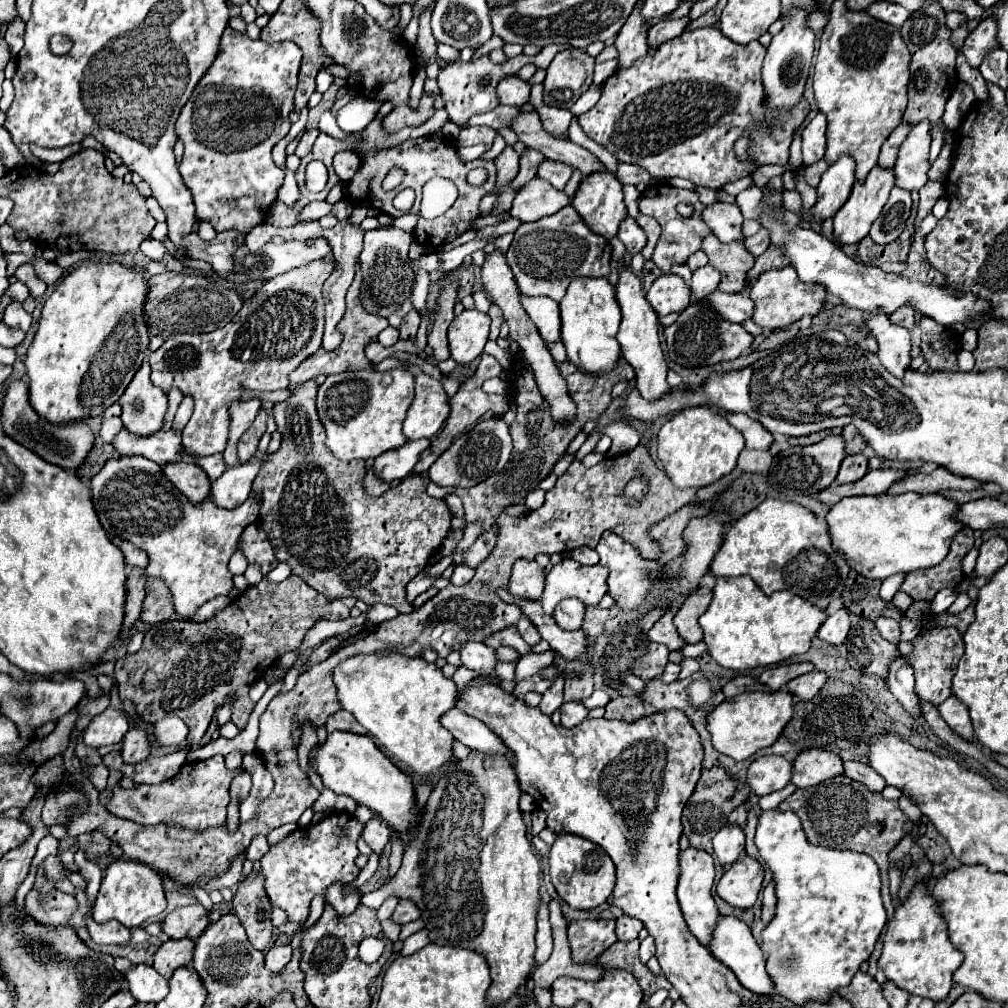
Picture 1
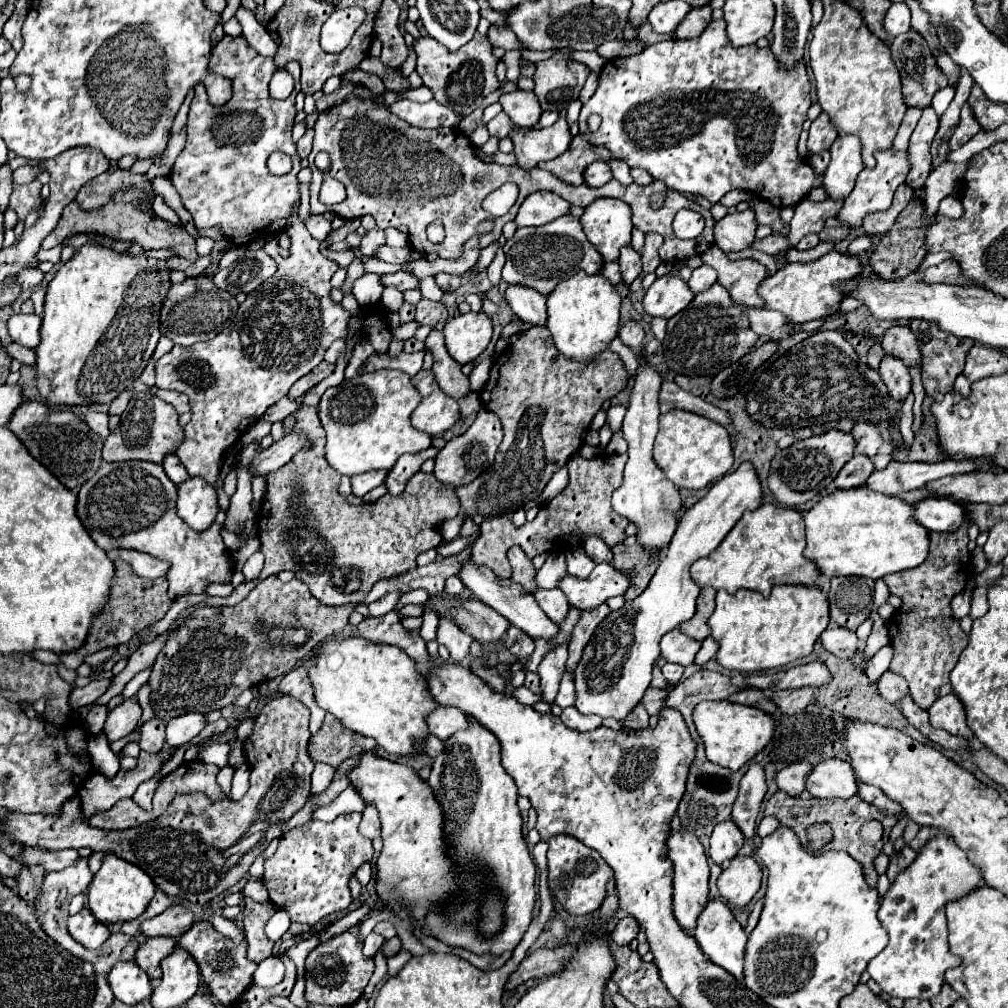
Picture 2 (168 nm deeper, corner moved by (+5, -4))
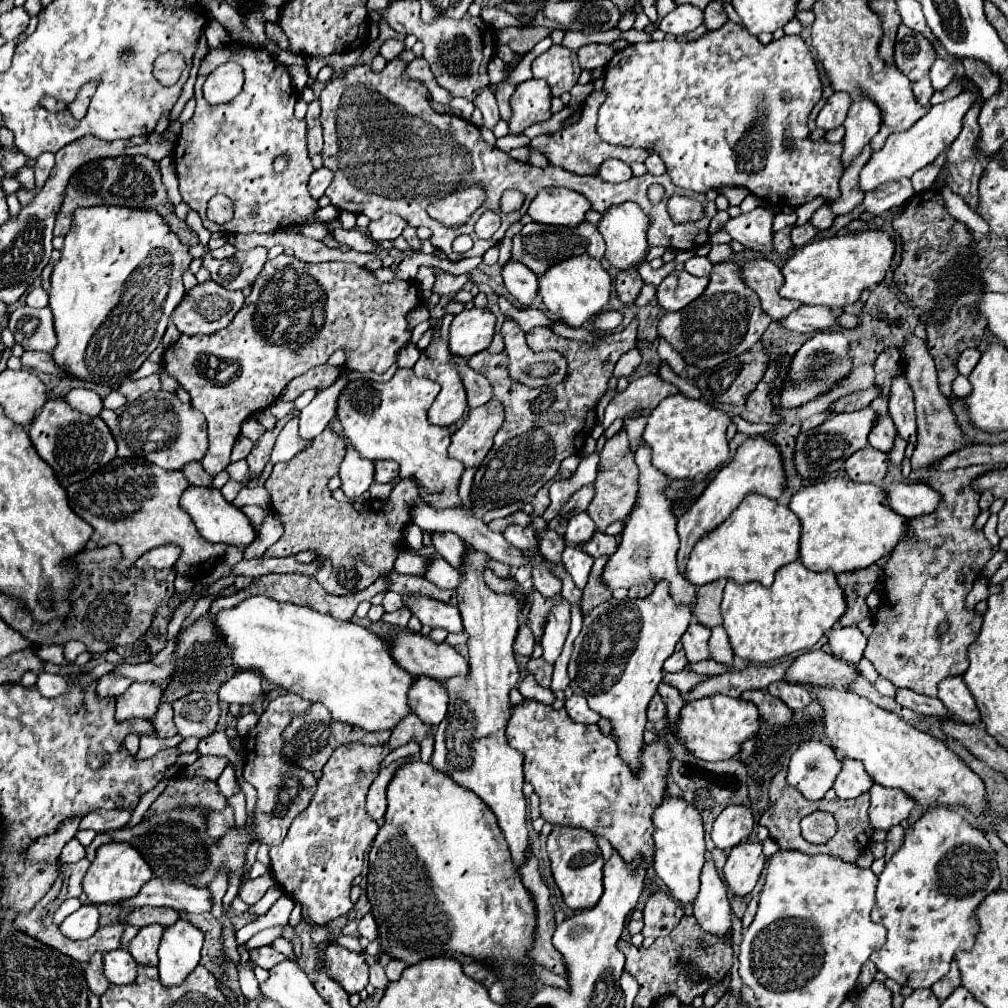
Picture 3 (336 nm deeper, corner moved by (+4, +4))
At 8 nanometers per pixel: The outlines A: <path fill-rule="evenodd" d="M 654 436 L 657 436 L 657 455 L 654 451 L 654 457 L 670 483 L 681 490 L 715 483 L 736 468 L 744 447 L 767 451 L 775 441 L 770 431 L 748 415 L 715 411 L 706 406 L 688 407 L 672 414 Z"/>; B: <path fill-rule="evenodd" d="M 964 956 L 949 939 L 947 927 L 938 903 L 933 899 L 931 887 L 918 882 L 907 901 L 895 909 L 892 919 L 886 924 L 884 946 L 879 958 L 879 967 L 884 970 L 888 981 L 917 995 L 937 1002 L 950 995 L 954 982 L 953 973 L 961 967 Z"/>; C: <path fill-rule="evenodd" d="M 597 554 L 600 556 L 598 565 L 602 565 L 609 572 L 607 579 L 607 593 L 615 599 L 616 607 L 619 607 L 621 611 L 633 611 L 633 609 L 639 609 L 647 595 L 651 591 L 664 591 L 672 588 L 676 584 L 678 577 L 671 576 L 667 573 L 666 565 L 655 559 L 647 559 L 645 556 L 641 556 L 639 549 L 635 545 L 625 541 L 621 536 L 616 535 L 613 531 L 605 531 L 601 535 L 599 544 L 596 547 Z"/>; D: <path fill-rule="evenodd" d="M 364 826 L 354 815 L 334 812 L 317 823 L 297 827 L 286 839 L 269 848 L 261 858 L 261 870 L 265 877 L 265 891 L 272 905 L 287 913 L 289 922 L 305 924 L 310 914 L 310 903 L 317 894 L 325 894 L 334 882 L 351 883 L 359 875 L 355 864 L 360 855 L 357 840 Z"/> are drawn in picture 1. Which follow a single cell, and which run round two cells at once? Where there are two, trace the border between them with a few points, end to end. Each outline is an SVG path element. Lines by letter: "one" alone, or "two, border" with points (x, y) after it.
A: two, border (717, 412), (720, 412), (740, 432), (744, 438), (745, 446)
B: one
C: one
D: one

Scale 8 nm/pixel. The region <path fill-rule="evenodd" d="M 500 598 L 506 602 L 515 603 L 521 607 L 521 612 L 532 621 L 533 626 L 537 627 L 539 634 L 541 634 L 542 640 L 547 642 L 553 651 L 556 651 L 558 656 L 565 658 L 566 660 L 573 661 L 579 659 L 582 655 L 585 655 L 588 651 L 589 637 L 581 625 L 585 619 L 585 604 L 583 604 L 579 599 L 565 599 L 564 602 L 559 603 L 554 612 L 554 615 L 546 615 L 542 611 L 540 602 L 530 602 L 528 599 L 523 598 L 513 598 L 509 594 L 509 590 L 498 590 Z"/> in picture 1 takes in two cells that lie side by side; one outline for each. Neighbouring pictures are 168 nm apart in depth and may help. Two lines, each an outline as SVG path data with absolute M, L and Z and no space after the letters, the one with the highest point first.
M498 590L500 598L506 602L515 603L521 607L521 612L537 627L542 640L547 642L558 656L573 661L585 655L588 651L589 637L583 629L577 631L565 631L557 626L552 616L542 611L540 602L530 602L528 599L513 598L509 590Z
M565 599L564 602L557 605L552 617L561 629L577 631L581 630L581 625L583 625L585 610L585 604L579 601L579 599Z

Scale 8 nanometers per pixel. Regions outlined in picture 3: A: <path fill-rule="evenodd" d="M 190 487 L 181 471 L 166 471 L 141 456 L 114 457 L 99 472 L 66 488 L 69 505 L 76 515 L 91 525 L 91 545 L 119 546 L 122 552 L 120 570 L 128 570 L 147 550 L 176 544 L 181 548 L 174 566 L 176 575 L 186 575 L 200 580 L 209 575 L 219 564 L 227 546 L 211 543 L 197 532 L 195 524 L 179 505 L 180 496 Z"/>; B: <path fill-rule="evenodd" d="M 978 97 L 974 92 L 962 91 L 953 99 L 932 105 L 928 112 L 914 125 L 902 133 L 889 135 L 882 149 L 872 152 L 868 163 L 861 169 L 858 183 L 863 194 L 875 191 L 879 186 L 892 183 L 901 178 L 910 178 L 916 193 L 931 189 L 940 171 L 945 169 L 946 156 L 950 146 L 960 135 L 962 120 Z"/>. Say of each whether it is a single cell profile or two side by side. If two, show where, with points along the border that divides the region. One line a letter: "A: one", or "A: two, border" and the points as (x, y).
A: one
B: two, border (949, 146), (930, 163), (917, 170), (910, 178)

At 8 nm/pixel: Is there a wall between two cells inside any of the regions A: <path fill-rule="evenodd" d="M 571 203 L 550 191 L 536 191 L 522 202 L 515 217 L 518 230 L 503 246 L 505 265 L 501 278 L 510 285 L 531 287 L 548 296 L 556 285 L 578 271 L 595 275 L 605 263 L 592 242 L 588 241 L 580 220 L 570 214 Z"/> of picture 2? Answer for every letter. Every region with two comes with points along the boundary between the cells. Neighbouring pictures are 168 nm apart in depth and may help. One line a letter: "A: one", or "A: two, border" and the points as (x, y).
A: two, border (569, 214), (564, 214), (543, 225), (520, 226), (518, 228)

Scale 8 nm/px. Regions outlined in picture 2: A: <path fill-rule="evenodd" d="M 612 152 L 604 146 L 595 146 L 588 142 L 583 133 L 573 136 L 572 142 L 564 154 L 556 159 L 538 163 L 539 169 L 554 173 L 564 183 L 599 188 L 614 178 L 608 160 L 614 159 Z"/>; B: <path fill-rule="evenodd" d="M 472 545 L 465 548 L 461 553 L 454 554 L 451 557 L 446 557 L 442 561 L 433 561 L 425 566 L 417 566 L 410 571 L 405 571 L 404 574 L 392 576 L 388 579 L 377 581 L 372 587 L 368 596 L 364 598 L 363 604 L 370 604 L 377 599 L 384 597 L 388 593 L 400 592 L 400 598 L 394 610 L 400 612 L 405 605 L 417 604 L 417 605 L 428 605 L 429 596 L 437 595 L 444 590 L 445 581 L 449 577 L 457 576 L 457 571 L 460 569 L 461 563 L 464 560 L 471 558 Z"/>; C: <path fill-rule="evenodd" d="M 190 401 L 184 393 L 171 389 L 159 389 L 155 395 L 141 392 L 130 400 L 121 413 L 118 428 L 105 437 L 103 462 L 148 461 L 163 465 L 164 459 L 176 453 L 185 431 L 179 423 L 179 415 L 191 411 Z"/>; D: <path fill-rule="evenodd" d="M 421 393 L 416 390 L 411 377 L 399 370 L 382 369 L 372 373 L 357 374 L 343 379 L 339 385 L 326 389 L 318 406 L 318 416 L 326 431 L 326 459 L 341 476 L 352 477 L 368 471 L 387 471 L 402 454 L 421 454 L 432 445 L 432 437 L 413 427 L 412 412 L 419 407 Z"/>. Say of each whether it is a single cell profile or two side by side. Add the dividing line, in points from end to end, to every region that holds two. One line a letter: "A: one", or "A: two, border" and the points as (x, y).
A: two, border (606, 162), (604, 160), (593, 162), (583, 172), (585, 183)
B: two, border (401, 594), (416, 588), (423, 588), (429, 595)
C: two, border (155, 395), (169, 403), (178, 415)
D: one

